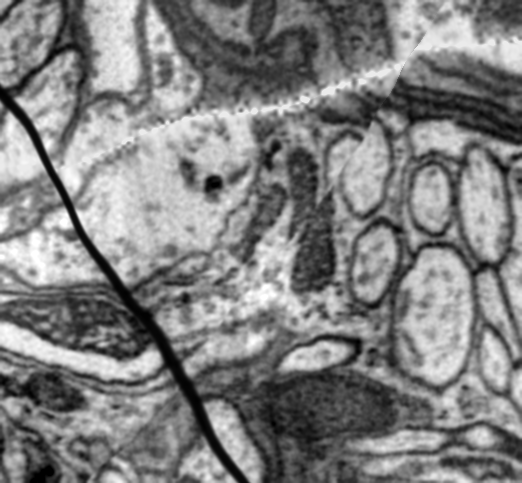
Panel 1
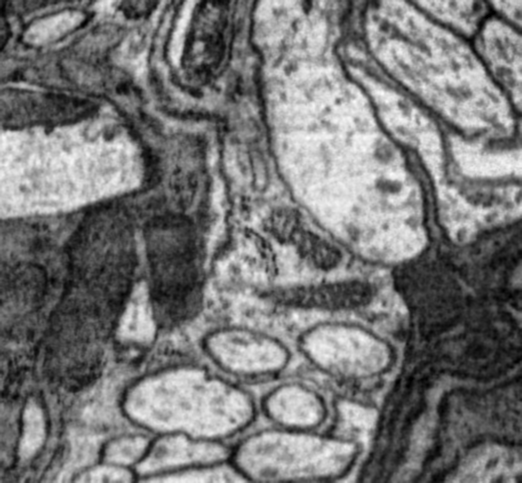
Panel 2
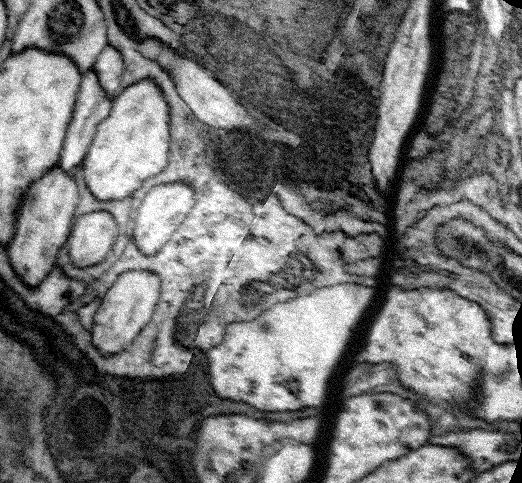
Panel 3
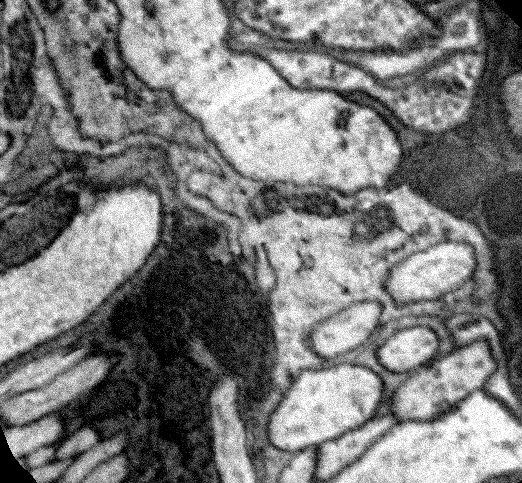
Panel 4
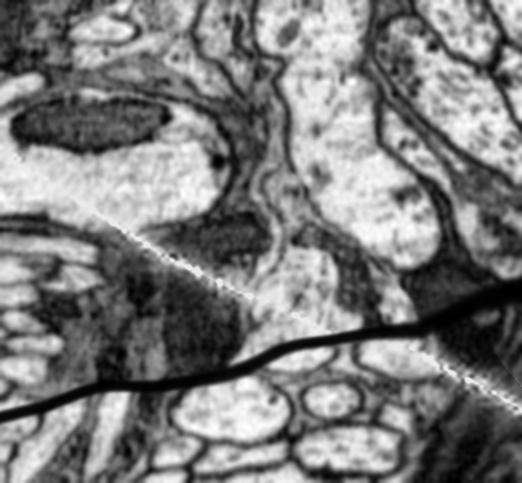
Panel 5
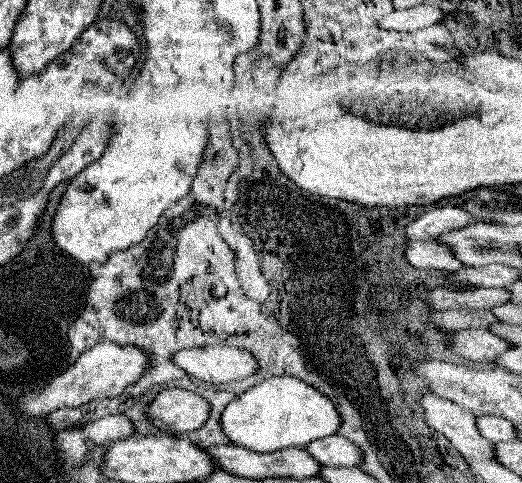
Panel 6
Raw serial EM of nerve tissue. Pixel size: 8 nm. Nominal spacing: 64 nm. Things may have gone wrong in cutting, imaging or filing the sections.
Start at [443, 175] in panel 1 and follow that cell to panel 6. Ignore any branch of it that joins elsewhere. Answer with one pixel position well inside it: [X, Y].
[177, 412]

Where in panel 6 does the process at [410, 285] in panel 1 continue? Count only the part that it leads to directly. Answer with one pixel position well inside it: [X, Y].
[282, 413]

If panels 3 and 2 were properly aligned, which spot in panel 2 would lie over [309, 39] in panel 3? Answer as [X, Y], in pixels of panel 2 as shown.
[40, 284]

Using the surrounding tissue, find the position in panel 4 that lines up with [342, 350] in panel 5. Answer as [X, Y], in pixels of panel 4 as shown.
[394, 293]

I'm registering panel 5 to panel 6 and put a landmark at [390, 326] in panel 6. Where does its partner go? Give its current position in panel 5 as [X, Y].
[139, 353]

